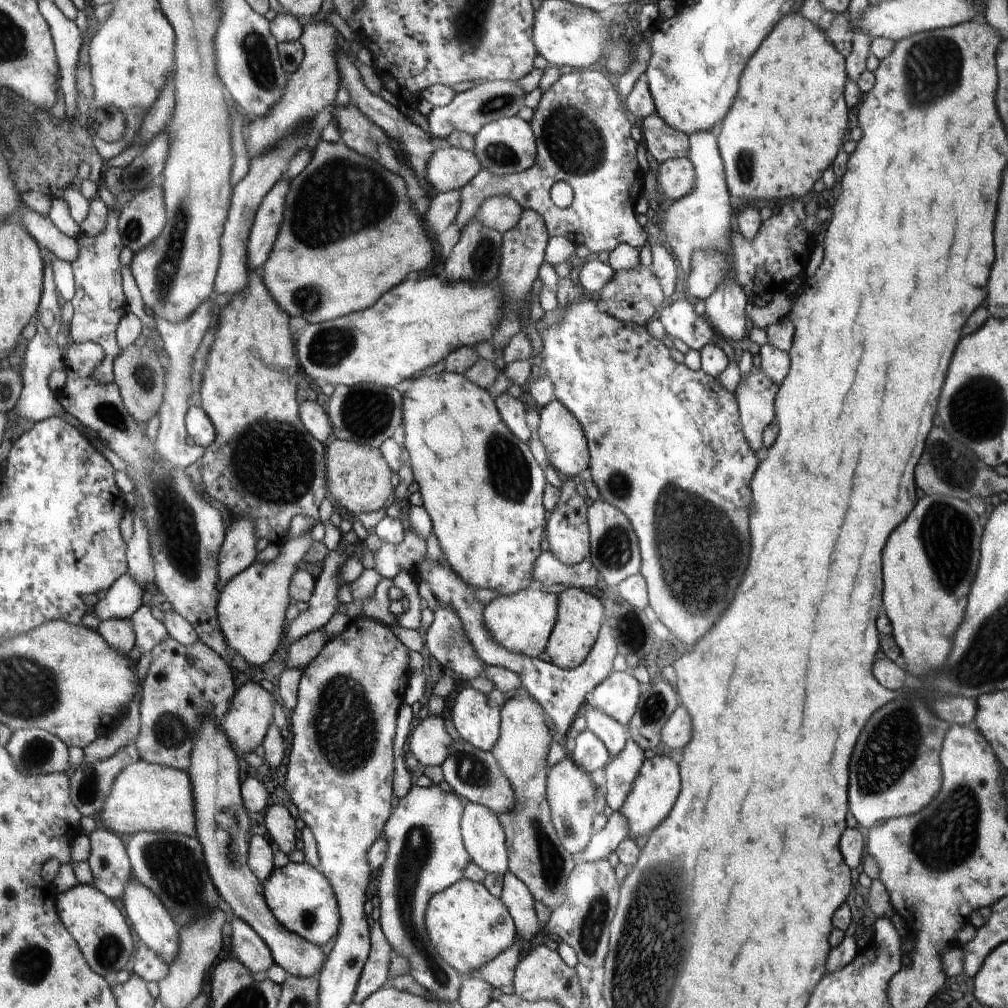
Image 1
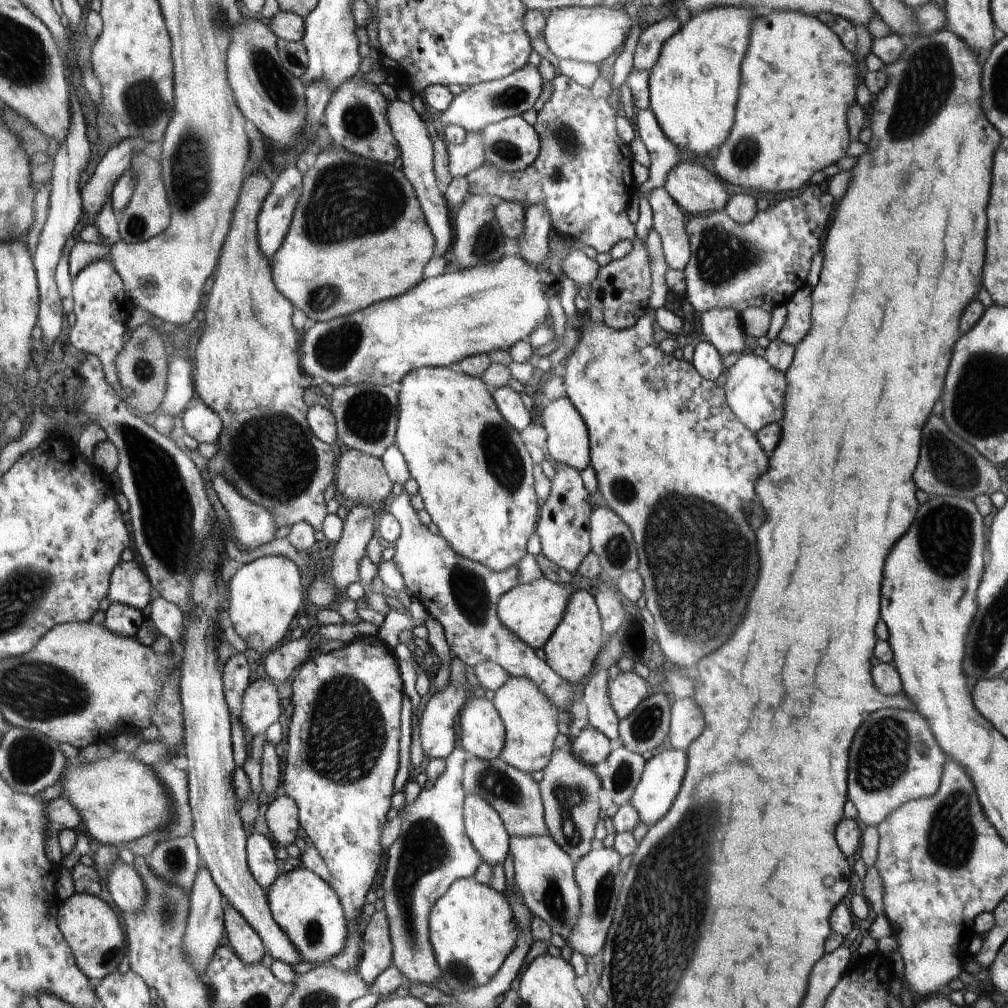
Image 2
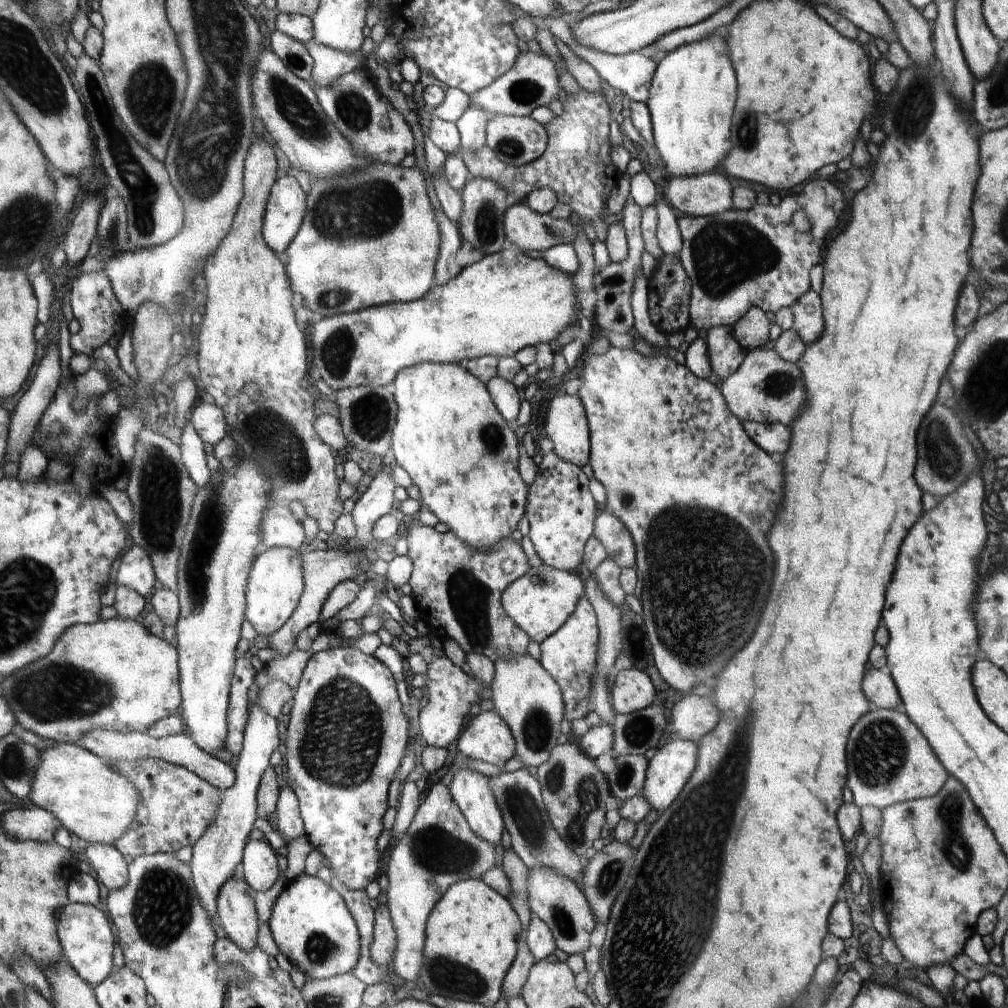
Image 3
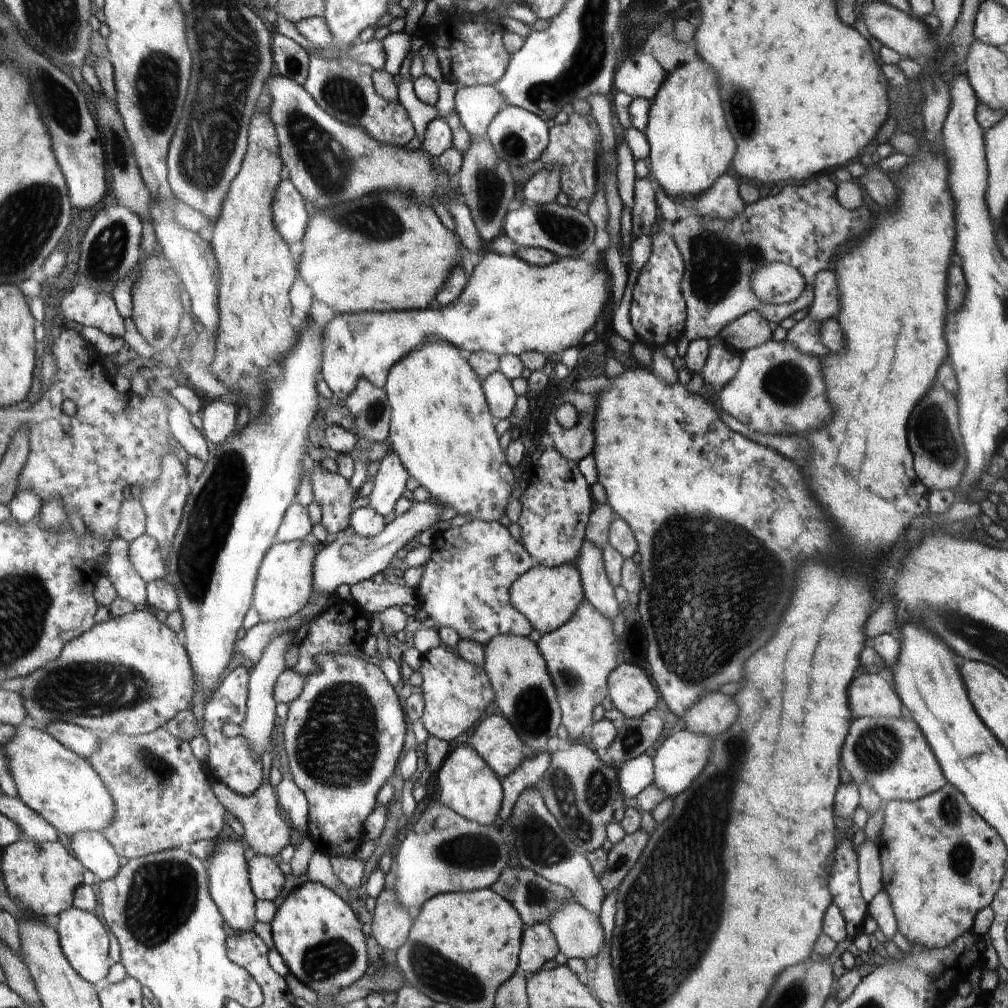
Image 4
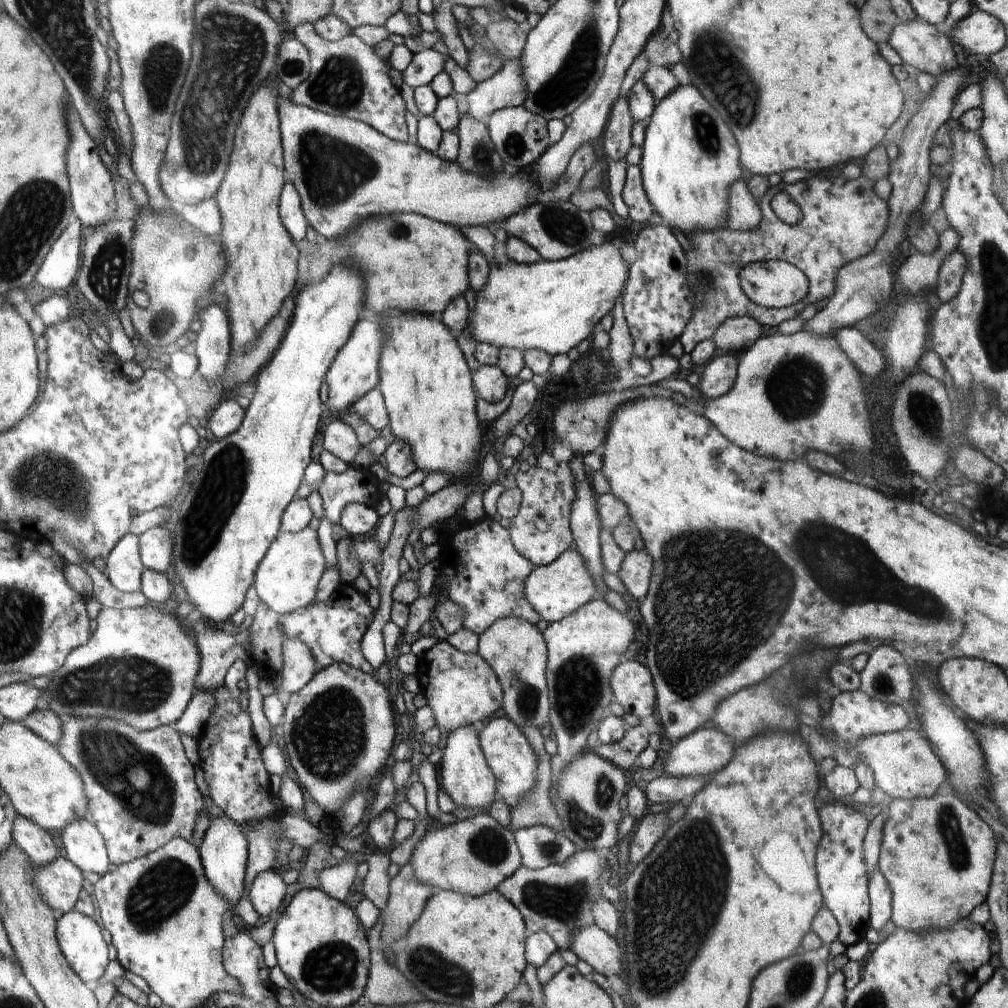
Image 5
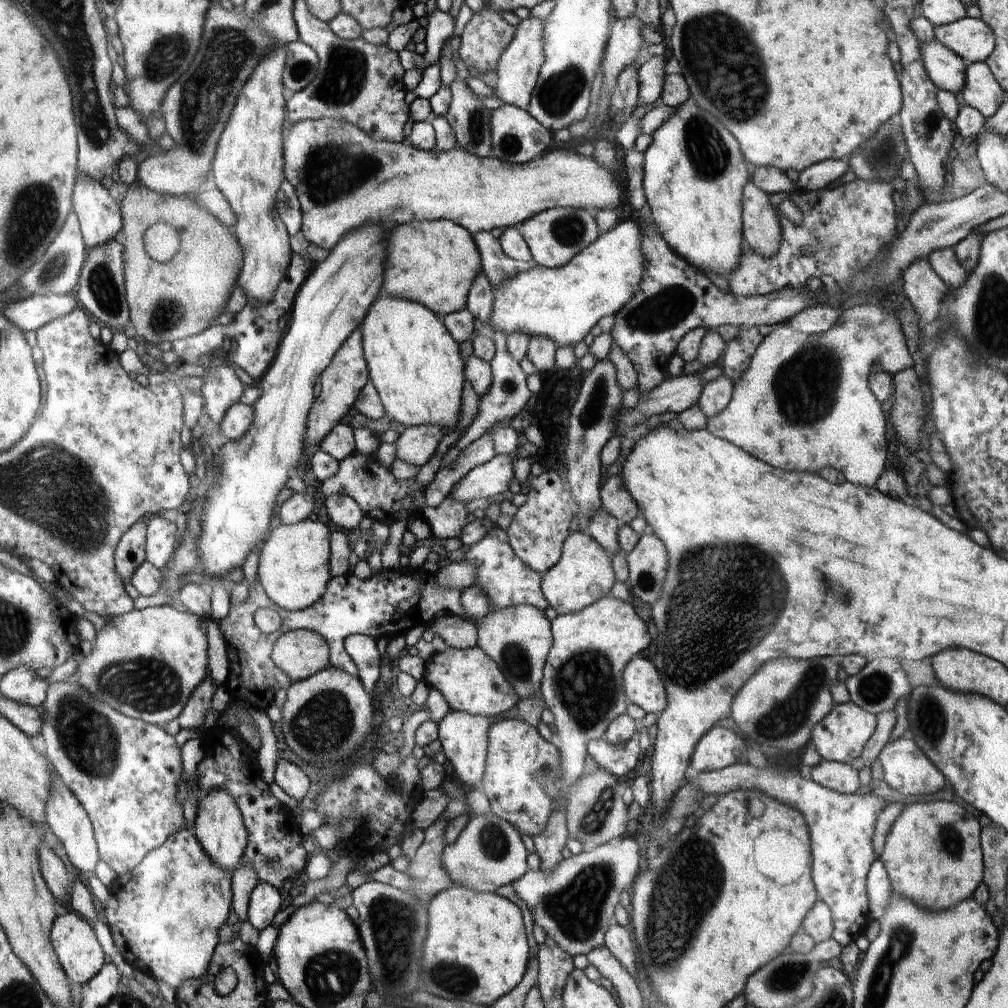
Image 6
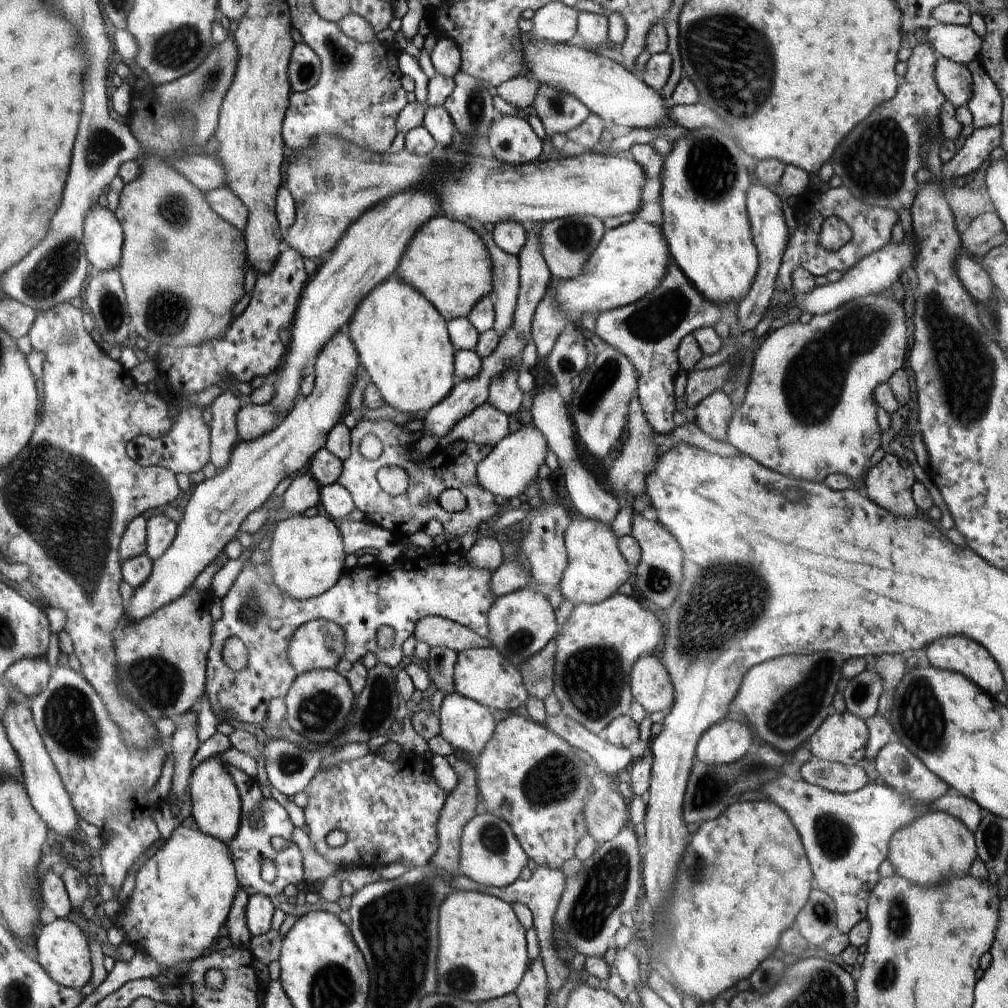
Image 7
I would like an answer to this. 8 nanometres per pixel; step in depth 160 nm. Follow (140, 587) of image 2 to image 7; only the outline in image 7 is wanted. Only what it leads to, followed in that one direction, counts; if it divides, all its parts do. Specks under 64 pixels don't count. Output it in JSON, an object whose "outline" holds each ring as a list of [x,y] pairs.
{"outline":[[[147,515],[147,545],[145,553],[155,561],[167,551],[177,535],[178,524],[166,515]]]}

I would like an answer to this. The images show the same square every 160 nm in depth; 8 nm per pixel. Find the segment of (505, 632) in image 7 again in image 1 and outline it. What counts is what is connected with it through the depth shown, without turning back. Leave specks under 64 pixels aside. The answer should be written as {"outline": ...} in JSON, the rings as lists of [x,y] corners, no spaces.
{"outline":[[[524,690],[498,707],[501,712],[501,737],[490,754],[498,762],[504,778],[510,782],[515,796],[512,810],[493,813],[505,830],[509,871],[528,887],[536,902],[554,911],[567,902],[568,878],[576,861],[557,835],[546,800],[546,756],[552,738],[546,726],[545,710]]]}

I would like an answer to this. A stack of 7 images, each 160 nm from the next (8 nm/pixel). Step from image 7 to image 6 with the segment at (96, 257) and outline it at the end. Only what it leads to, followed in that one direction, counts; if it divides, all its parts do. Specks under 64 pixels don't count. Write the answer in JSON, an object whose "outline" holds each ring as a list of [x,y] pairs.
{"outline":[[[82,170],[77,172],[73,212],[80,221],[82,236],[90,249],[117,240],[122,231],[120,208],[108,188],[100,184],[100,180],[92,180]]]}

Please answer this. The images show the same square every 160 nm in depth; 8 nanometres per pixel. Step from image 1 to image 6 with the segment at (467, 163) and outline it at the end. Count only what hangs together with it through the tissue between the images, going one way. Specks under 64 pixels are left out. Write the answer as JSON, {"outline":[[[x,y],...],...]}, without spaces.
{"outline":[[[531,15],[526,19],[522,19],[516,27],[517,31],[513,42],[502,52],[496,70],[499,76],[498,84],[493,90],[493,96],[503,100],[505,104],[516,105],[517,108],[528,111],[536,81],[540,76],[541,66],[545,61],[545,20]]]}

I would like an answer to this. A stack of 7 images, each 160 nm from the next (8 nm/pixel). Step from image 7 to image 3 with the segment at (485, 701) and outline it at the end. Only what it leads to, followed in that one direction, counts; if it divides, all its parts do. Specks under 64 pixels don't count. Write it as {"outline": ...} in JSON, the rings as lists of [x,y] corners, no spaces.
{"outline":[[[446,655],[434,657],[427,664],[425,674],[429,694],[426,705],[419,712],[418,722],[420,724],[418,726],[420,726],[422,738],[426,740],[428,745],[446,748],[458,738],[462,724],[464,724],[464,718],[470,714],[472,704],[477,706],[480,701],[478,694],[482,692],[483,682],[476,680],[474,675],[468,676]]]}

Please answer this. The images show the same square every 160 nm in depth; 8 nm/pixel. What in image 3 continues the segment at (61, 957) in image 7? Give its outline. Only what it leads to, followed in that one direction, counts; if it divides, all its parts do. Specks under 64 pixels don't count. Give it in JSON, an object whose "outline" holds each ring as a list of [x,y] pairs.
{"outline":[[[67,904],[60,914],[58,936],[61,937],[62,948],[66,948],[63,955],[86,982],[100,984],[109,978],[112,972],[112,948],[116,940],[104,912],[92,905]]]}

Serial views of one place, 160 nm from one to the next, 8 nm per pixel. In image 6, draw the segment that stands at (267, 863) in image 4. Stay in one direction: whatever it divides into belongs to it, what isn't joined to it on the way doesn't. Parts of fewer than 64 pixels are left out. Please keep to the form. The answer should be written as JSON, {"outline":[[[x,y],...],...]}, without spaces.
{"outline":[[[264,882],[252,890],[247,916],[256,930],[262,931],[271,926],[272,918],[276,916],[282,902],[278,892],[278,888]]]}

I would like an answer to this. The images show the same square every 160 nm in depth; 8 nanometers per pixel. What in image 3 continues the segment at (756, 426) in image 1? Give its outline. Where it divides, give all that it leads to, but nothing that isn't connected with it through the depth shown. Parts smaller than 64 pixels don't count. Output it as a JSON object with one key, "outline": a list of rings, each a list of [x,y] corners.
{"outline":[[[760,347],[751,350],[739,370],[724,379],[720,388],[729,409],[741,421],[782,422],[788,426],[794,422],[794,418],[798,418],[806,402],[806,394],[804,394],[806,390],[804,390],[804,382],[802,382],[798,365],[784,360],[776,349],[767,350]]]}

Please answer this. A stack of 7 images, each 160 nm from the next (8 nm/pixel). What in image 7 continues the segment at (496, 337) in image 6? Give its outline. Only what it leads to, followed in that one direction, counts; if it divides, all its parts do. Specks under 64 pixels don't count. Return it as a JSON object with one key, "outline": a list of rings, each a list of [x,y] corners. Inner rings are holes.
{"outline":[[[476,219],[465,222],[483,238],[491,254],[491,263],[494,268],[493,309],[495,321],[493,328],[500,336],[513,324],[513,316],[517,305],[519,293],[519,268],[518,255],[505,253],[495,245],[492,234],[488,234],[483,224]],[[514,368],[512,371],[492,379],[489,386],[489,397],[486,403],[490,403],[508,416],[518,412],[522,404],[524,392],[516,384],[518,373],[519,371]]]}

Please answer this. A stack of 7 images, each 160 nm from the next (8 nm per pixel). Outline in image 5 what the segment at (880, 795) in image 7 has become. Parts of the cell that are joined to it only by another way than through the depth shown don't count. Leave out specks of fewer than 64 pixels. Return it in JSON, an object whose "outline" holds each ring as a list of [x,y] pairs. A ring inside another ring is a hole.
{"outline":[[[665,774],[647,784],[644,796],[647,802],[675,804],[698,794],[706,786],[707,778],[676,778]],[[834,801],[820,804],[818,810],[822,826],[822,840],[816,852],[816,876],[824,898],[824,905],[830,908],[838,920],[840,934],[837,938],[845,949],[864,940],[870,925],[870,898],[868,895],[868,877],[862,842],[869,826],[869,821],[859,812],[859,807],[850,808],[842,802]]]}

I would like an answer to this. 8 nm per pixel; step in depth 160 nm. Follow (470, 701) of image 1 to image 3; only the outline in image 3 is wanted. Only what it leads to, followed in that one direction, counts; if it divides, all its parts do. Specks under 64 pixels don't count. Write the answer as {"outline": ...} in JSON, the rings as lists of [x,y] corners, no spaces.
{"outline":[[[477,710],[458,739],[458,750],[464,756],[484,760],[500,768],[511,758],[516,758],[516,748],[512,730],[494,710]]]}

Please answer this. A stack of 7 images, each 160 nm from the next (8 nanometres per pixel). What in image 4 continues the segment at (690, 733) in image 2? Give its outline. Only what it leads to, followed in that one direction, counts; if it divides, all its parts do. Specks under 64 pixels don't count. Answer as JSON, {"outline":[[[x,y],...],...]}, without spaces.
{"outline":[[[712,692],[701,697],[680,718],[686,722],[686,730],[716,739],[732,726],[736,716],[738,704],[734,702],[734,698],[722,692]]]}

